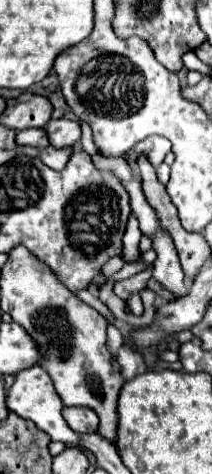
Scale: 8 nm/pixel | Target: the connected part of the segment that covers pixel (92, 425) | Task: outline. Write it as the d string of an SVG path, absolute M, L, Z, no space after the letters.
M64 407L62 415L76 433L98 431L98 415L90 407Z

